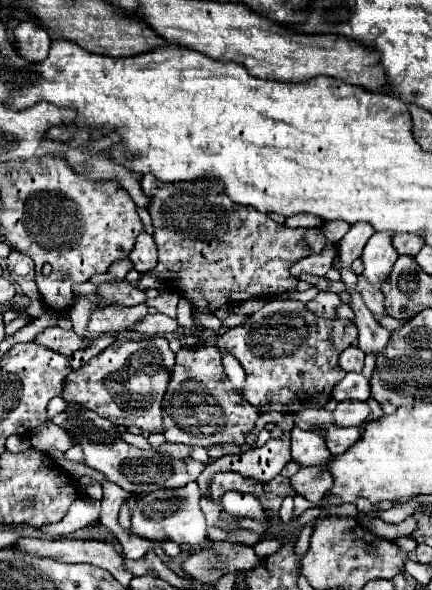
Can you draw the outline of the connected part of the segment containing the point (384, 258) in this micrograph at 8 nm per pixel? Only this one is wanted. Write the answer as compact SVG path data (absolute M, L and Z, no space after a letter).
M392 231L374 233L364 247L364 253L362 253L364 275L374 287L380 287L382 279L392 271L392 267L398 259L396 249L392 247L392 237L394 235L396 233L392 233Z

